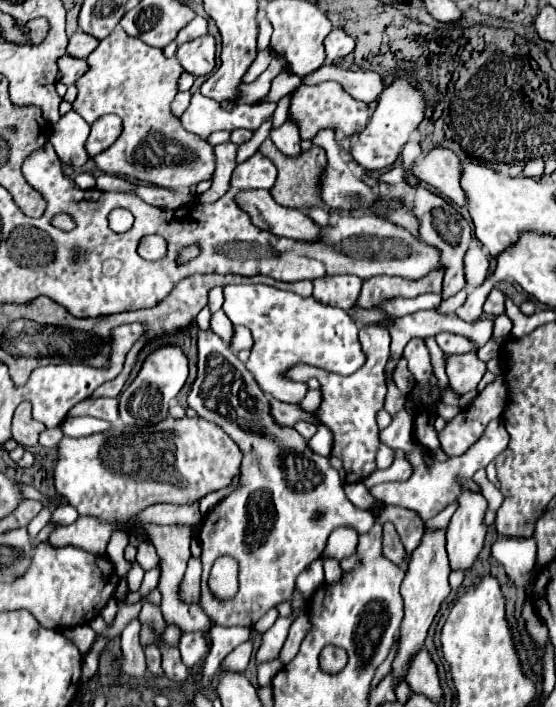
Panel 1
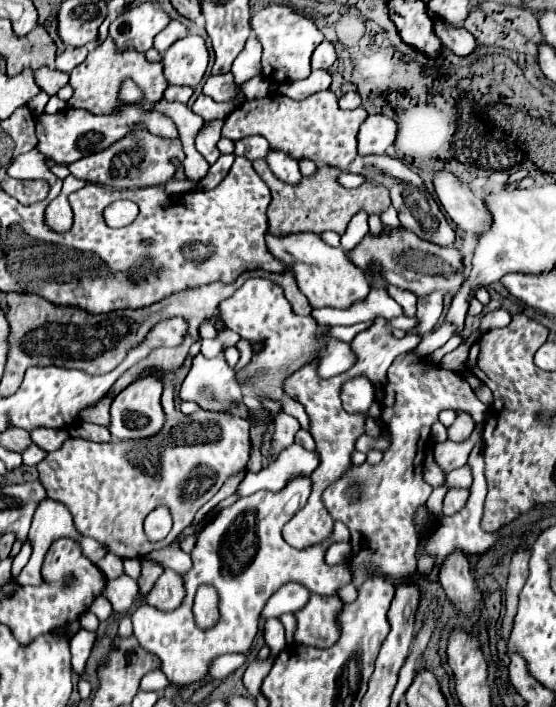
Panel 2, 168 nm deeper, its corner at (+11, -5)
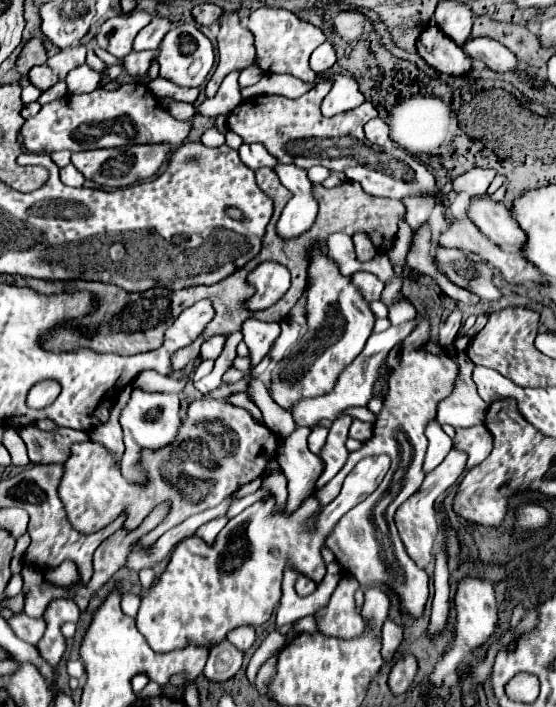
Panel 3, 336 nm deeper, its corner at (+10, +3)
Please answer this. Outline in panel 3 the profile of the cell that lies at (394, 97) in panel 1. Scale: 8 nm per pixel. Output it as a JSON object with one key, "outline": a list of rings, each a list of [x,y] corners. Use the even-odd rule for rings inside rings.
{"outline":[[[374,118],[364,126],[364,134],[372,144],[384,146],[388,140],[388,124],[382,118]]]}

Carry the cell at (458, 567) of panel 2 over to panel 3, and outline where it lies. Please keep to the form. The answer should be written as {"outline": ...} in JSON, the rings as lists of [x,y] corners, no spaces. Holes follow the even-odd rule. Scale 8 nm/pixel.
{"outline":[[[464,578],[458,584],[458,592],[456,592],[456,610],[458,610],[458,624],[456,624],[456,638],[452,642],[452,648],[448,650],[448,654],[442,658],[442,662],[436,664],[434,672],[430,674],[430,688],[440,688],[444,684],[446,674],[454,672],[458,668],[458,664],[464,662],[464,658],[468,658],[472,654],[474,648],[482,646],[494,632],[498,626],[498,610],[496,610],[496,598],[494,598],[494,588],[490,582],[486,580],[474,580],[474,578]]]}

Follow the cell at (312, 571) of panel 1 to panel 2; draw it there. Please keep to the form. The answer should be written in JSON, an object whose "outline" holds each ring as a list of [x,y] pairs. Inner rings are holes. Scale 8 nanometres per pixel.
{"outline":[[[297,582],[283,584],[271,596],[271,600],[265,604],[265,608],[261,612],[261,618],[269,620],[269,618],[279,618],[285,612],[297,612],[307,604],[309,596],[311,596],[311,592],[303,584],[297,584]]]}

